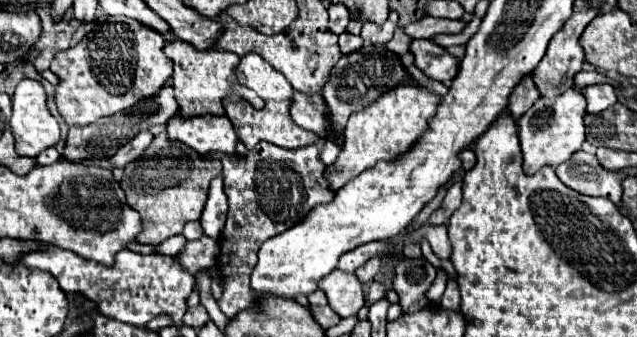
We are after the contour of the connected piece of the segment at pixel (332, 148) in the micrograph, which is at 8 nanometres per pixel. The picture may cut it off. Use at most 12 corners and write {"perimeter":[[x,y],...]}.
{"perimeter":[[324,143],[320,157],[332,165],[338,157],[336,143]]}

